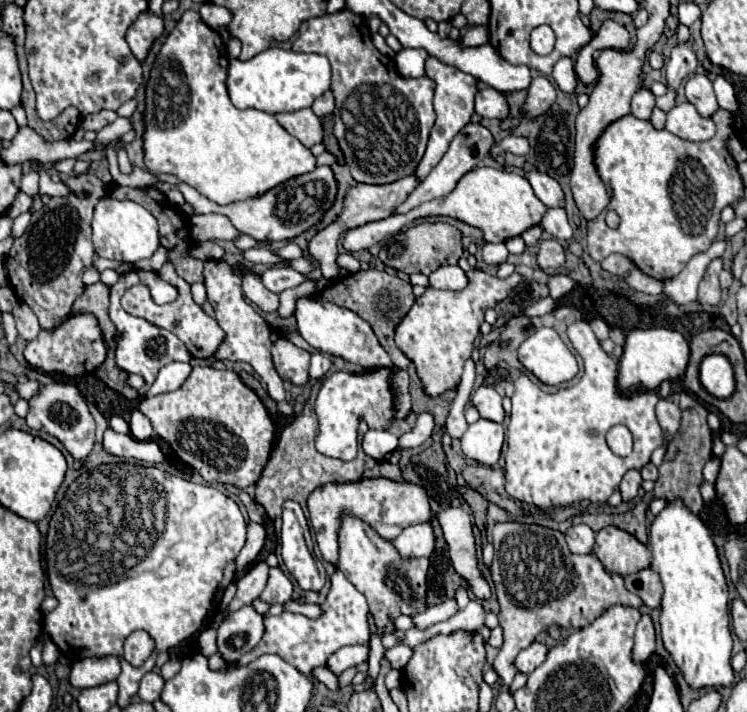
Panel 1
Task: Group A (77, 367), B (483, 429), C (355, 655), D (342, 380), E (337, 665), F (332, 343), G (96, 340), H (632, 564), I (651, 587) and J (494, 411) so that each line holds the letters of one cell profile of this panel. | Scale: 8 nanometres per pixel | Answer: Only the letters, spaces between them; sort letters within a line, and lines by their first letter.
A G
B
C E
D
F
H
I
J

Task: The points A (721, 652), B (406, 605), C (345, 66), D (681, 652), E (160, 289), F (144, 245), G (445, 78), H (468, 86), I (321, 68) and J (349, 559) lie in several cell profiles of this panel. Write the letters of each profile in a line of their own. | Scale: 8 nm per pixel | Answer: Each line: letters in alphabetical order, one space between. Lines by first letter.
A D
B J
C
E
F
G H
I

